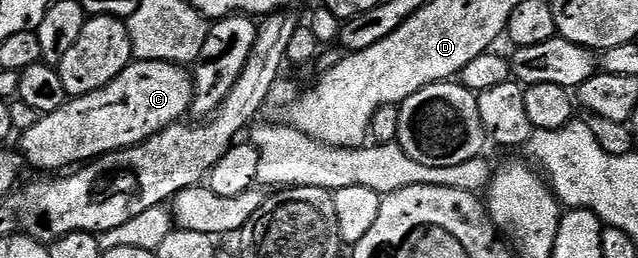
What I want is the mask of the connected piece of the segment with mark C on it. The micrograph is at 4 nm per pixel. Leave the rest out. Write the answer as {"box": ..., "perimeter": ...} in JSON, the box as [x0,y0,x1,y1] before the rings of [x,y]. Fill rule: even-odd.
{"box":[19,59,193,174],"perimeter":[[[134,59],[114,80],[107,82],[107,86],[91,94],[72,97],[63,106],[59,106],[59,110],[44,113],[35,122],[35,126],[31,126],[31,130],[20,133],[19,152],[28,167],[30,164],[31,167],[45,172],[41,174],[57,174],[74,166],[84,166],[100,160],[111,152],[134,148],[136,144],[158,136],[165,128],[184,121],[190,115],[192,106],[193,77],[182,65],[168,64],[162,60]]]}

